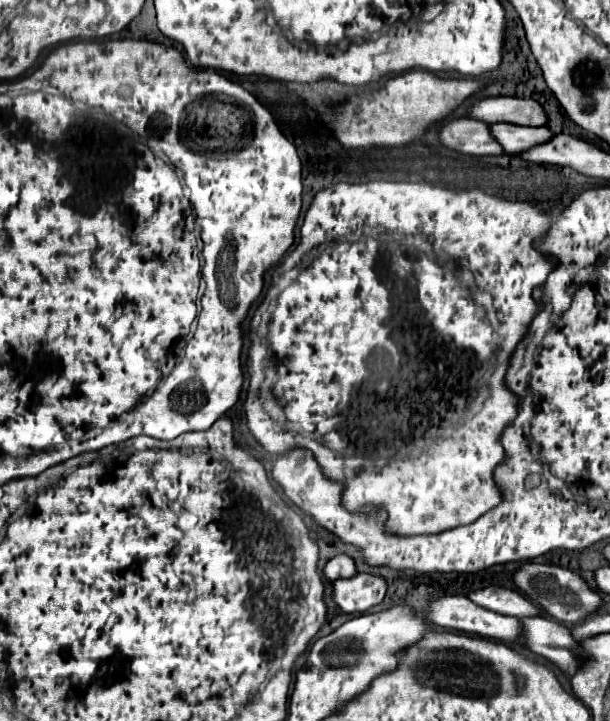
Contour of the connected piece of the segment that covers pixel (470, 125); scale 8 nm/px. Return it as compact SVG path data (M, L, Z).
M458 118L442 126L444 146L470 156L502 156L504 148L492 136L490 124L474 118Z

